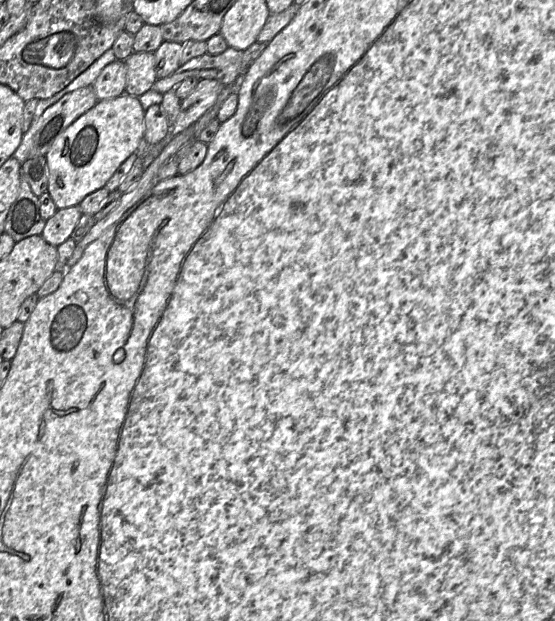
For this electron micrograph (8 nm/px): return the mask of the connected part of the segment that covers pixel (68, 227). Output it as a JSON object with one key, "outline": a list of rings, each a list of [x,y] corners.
{"outline":[[[79,205],[58,209],[52,217],[46,220],[45,227],[41,233],[42,238],[52,246],[61,245],[71,238],[71,234],[81,215]]]}

